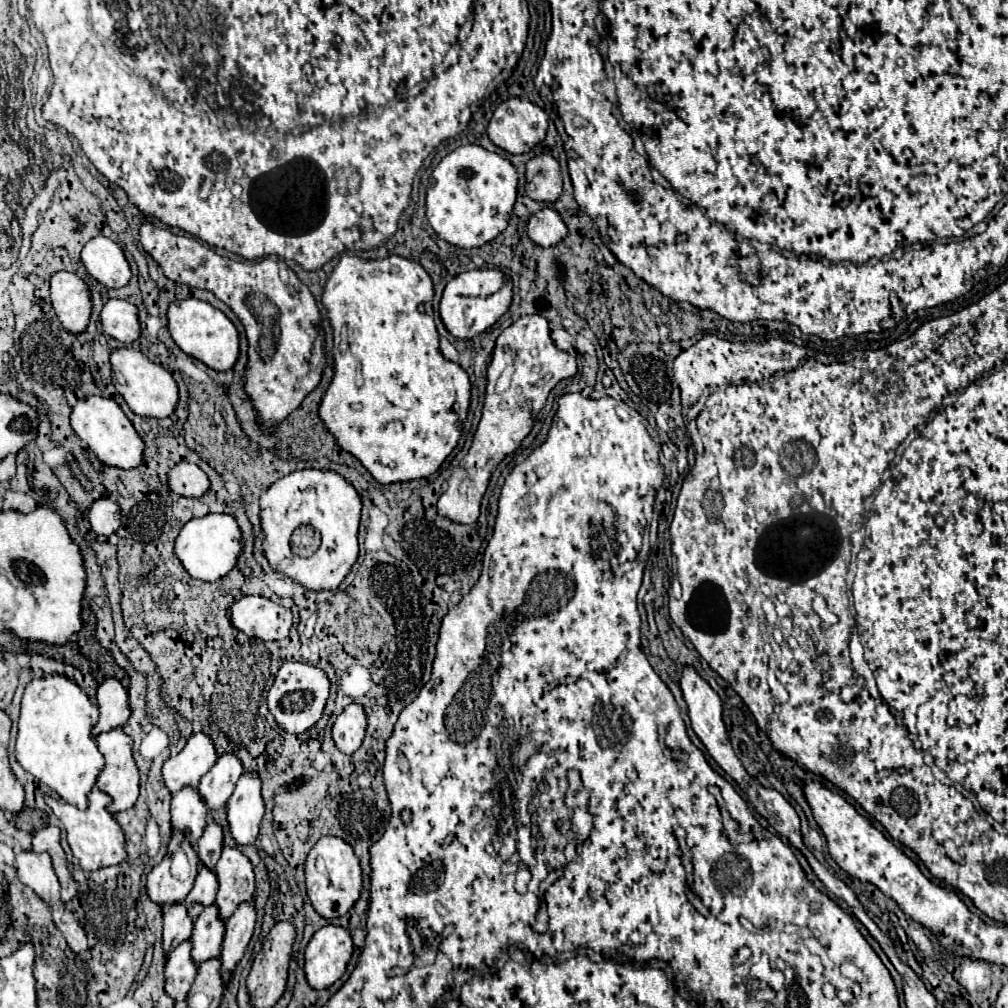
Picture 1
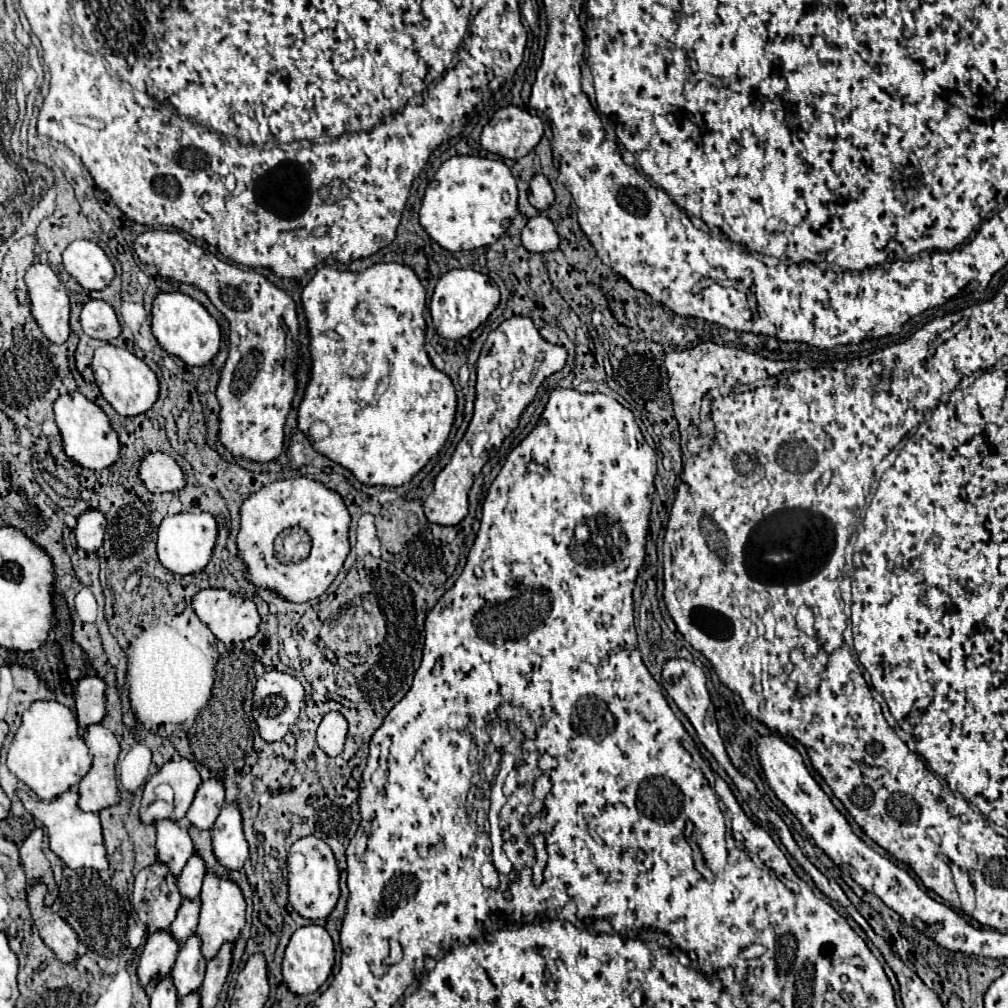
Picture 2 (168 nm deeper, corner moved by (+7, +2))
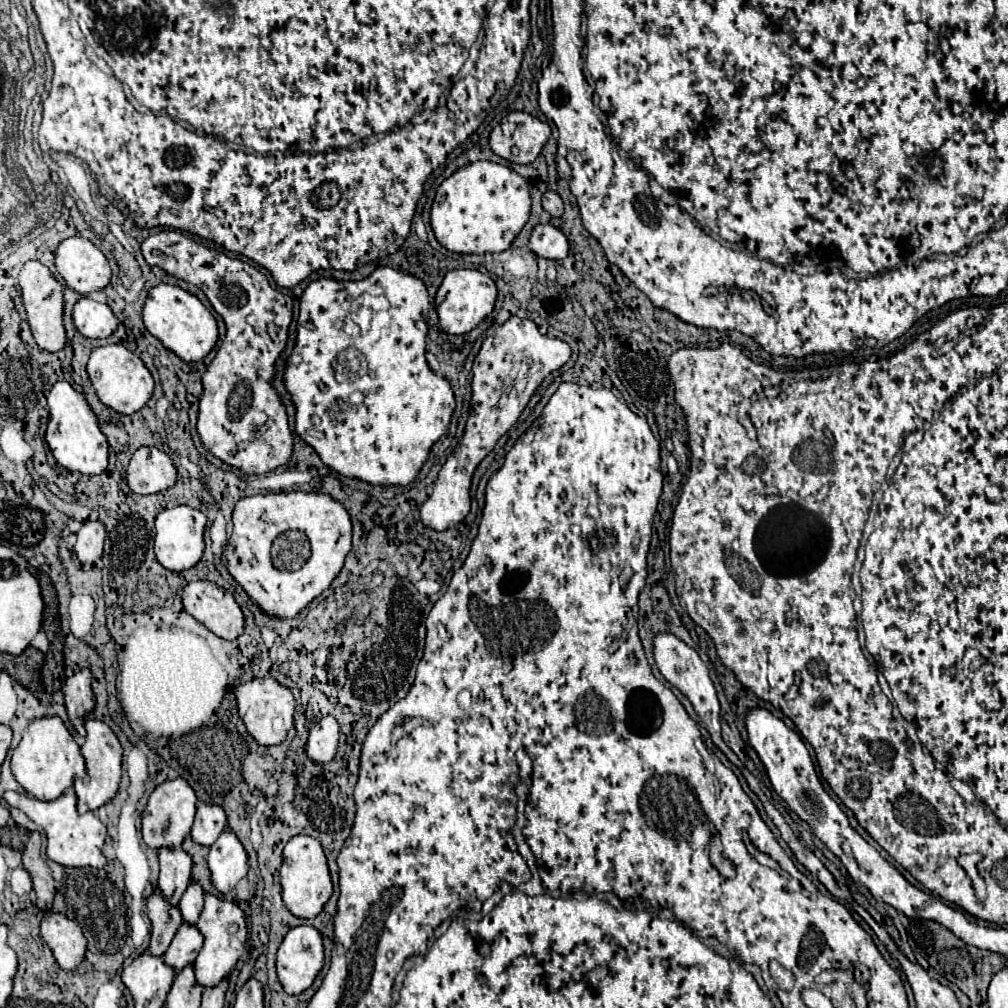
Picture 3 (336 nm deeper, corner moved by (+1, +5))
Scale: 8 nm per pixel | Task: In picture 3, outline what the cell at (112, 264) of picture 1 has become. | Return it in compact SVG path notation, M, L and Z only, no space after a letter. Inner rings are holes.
M67 238L55 250L55 268L65 284L81 296L103 290L111 268L103 252L87 238Z

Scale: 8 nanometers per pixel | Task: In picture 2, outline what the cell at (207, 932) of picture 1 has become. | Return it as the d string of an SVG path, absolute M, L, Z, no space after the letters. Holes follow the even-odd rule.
M193 933L181 945L177 961L175 961L173 969L171 969L179 999L183 999L187 993L201 987L205 967L207 967L207 959L203 957L203 951L201 951L201 939L197 937L197 933Z

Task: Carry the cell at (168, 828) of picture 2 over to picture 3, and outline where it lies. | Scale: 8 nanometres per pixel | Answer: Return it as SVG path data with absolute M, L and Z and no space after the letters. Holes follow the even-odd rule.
M159 850L159 868L159 892L171 906L177 906L191 882L191 856L181 850Z

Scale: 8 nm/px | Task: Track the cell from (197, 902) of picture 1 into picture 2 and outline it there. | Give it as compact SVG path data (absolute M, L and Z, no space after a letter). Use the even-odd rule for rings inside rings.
M185 899L177 911L175 921L171 923L171 933L177 937L179 943L185 943L189 935L197 931L197 913L201 909L199 899Z

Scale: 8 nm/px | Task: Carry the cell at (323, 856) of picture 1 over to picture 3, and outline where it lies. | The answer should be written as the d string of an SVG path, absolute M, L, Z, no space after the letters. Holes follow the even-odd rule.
M293 836L283 848L283 864L279 868L281 876L281 896L287 910L297 918L315 918L325 902L333 894L331 876L327 870L327 858L321 844L311 836Z

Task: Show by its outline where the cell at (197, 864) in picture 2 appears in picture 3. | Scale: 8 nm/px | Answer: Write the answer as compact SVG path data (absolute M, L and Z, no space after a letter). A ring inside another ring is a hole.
M191 882L179 902L179 912L181 912L183 922L189 926L195 926L201 910L203 910L203 890L197 882Z

